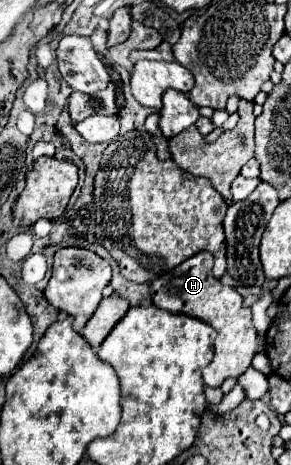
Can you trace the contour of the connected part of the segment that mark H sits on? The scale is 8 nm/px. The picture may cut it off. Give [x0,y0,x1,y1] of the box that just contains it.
[152,252,262,388]

